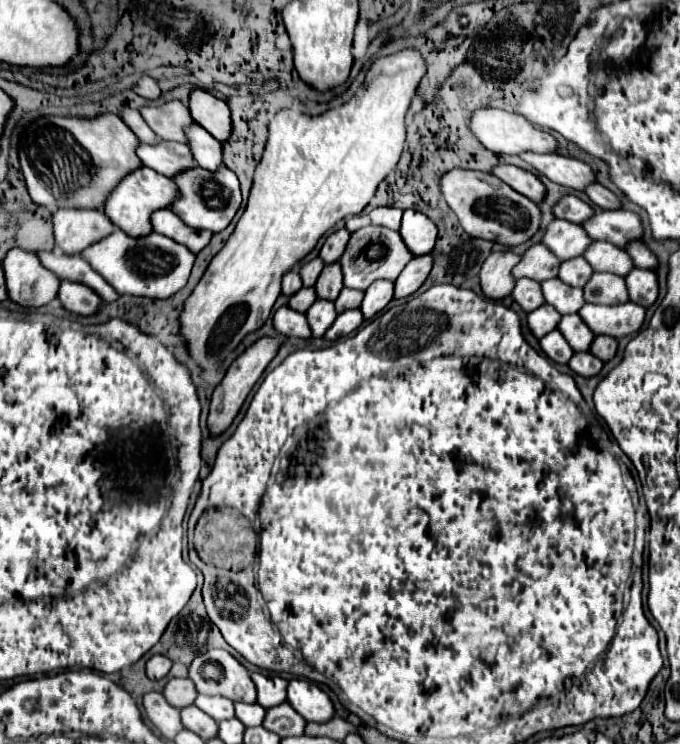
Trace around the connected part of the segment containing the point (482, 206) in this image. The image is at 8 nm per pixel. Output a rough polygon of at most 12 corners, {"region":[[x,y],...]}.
{"region":[[454,168],[440,192],[474,238],[516,246],[538,206],[488,172]]}

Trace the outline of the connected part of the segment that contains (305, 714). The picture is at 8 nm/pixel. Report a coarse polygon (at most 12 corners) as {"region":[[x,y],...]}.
{"region":[[304,678],[288,682],[288,704],[308,722],[328,722],[328,694]]}

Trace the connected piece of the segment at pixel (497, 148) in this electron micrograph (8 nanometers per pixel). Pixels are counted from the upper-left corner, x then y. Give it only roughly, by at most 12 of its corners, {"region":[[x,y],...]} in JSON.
{"region":[[472,112],[468,130],[496,154],[554,152],[556,140],[514,112]]}

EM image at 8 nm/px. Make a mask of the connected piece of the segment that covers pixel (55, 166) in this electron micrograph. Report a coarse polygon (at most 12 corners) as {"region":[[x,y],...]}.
{"region":[[110,112],[40,116],[18,142],[36,204],[100,208],[142,162]]}

